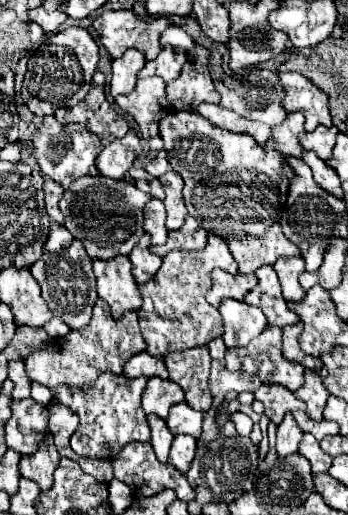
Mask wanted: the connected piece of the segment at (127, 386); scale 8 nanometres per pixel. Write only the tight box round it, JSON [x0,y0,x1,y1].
[55,374,149,460]

